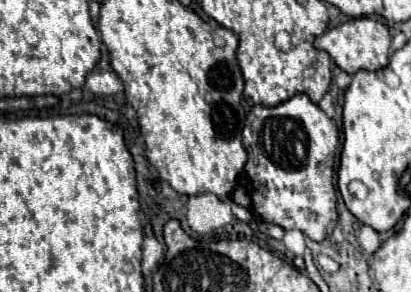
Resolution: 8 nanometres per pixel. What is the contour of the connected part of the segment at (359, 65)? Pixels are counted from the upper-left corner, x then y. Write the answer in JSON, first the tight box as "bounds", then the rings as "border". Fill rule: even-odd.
{"bounds":[315,17,391,75],"border":[[[369,17],[351,19],[347,23],[341,23],[323,35],[315,39],[315,47],[329,53],[329,57],[349,75],[357,73],[359,69],[365,71],[377,71],[383,69],[389,63],[389,47],[391,47],[391,33],[385,23]]]}

